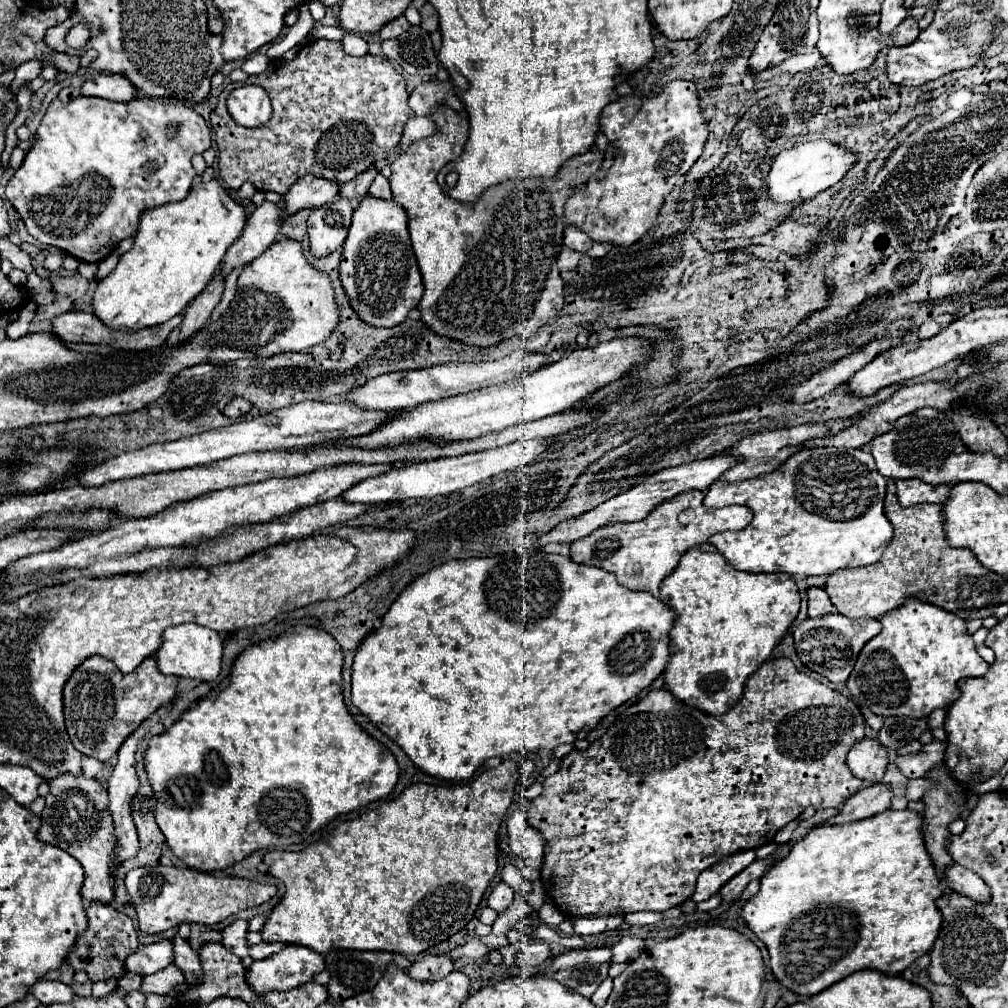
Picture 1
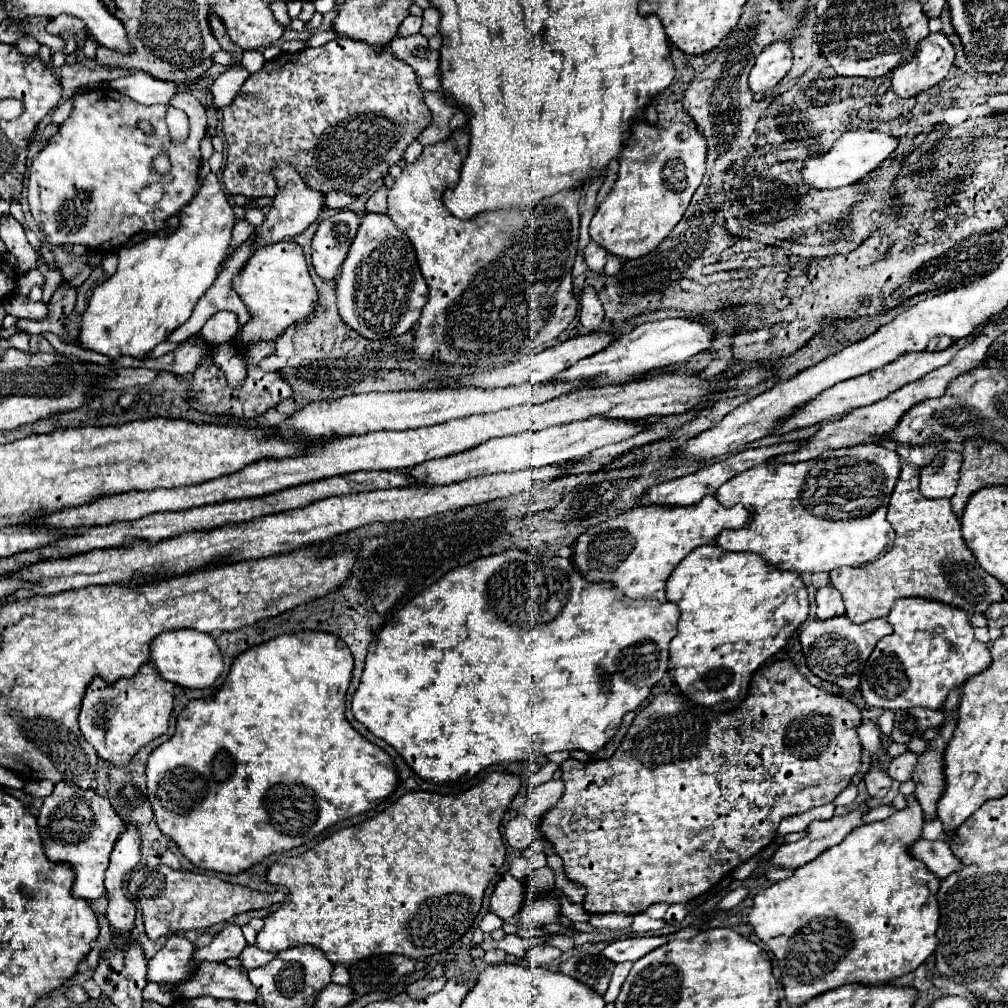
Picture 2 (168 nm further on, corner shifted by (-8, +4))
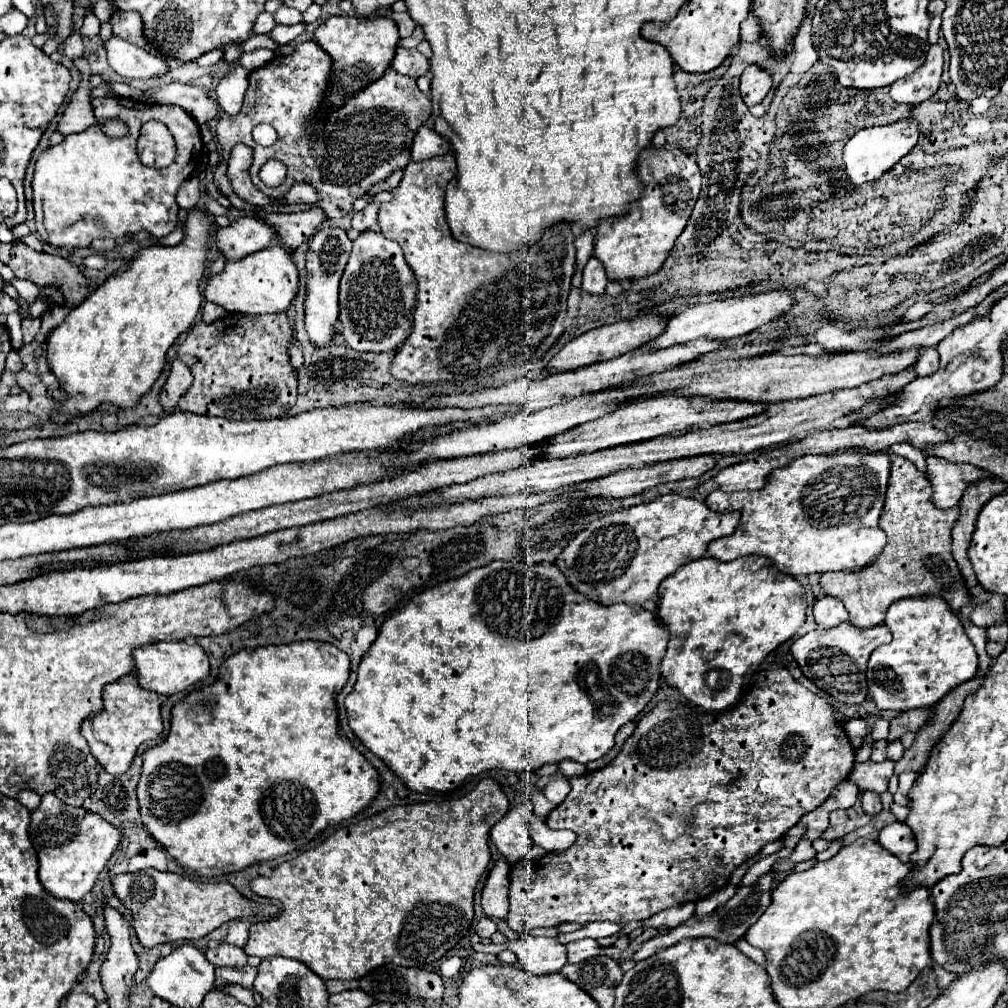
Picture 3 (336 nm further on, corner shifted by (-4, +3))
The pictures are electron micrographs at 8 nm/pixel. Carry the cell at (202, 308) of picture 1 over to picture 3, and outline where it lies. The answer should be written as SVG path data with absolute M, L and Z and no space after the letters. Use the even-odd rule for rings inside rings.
M172 361L170 375L160 391L160 403L162 403L166 413L170 413L176 407L178 399L188 391L190 385L192 385L190 369L182 361Z

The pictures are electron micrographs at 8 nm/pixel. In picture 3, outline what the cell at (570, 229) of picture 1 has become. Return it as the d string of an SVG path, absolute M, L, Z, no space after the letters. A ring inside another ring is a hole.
M592 255L582 271L582 289L586 289L592 295L602 295L606 281L608 281L608 277L606 277L602 261L598 261L598 257Z

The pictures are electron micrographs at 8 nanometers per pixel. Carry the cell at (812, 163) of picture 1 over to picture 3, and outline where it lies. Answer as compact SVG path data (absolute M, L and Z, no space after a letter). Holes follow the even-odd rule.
M900 119L900 121L884 125L884 127L860 129L844 145L844 165L846 165L846 175L848 175L850 183L862 185L866 181L874 181L880 175L884 175L894 163L898 163L906 153L912 151L912 147L918 141L918 135L920 135L918 123L912 119Z

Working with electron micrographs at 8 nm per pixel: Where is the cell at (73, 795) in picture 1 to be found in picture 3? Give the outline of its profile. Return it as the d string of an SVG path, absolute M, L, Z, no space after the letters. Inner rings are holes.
M46 793L38 811L32 813L30 841L38 853L38 877L44 889L54 897L80 903L92 891L100 871L120 843L120 829L84 807L66 805L54 793Z

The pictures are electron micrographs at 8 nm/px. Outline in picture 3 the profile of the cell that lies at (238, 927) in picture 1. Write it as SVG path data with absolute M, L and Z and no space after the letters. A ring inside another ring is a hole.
M226 941L206 949L206 957L214 967L224 967L224 965L226 967L242 967L248 961L244 949L240 949L236 945L230 945Z

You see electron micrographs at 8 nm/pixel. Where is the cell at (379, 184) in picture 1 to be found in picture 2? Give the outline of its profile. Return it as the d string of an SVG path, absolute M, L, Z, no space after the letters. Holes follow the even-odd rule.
M378 186L376 192L372 192L372 196L366 202L366 212L370 214L384 214L386 212L386 186Z

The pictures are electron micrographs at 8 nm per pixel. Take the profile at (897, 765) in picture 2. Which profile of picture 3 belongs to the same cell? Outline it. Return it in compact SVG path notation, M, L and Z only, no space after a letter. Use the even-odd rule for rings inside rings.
M886 759L882 763L874 763L874 761L866 761L866 763L856 763L850 779L858 785L858 789L862 791L876 791L876 793L884 793L888 791L888 781L892 777L894 771L894 761Z

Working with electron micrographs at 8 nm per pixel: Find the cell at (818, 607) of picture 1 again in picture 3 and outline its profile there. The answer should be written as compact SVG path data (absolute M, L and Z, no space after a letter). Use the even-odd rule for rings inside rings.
M824 595L814 601L814 619L820 629L828 629L848 621L848 611L840 599Z

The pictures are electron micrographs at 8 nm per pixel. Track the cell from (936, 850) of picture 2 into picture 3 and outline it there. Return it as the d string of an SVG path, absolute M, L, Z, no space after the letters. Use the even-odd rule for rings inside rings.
M892 823L880 831L878 843L896 855L900 861L910 863L910 855L916 851L916 837L906 823Z

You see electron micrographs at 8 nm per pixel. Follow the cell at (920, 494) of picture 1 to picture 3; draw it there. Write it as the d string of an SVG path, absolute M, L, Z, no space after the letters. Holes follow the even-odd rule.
M926 457L926 477L932 485L932 501L940 509L956 507L968 483L986 475L986 471L974 465L954 465L942 457Z

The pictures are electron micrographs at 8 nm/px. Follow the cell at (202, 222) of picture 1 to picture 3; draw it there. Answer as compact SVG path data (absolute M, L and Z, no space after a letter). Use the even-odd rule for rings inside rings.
M190 209L184 223L184 237L174 247L144 247L138 249L126 269L120 269L106 277L92 295L70 311L62 325L58 325L48 337L48 363L56 375L60 387L70 395L62 401L54 413L56 423L66 423L78 413L90 413L100 403L112 403L118 407L132 407L152 387L156 377L166 365L166 353L180 333L184 333L202 305L200 281L204 277L206 261L210 255L210 243L216 233L216 223L206 209Z

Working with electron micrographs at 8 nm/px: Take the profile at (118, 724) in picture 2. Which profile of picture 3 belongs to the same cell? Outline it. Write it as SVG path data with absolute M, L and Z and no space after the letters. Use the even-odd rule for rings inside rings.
M134 673L118 679L104 687L104 709L90 719L84 719L80 733L90 745L96 761L110 773L122 775L130 769L130 761L134 759L138 747L144 741L158 739L162 733L162 715L160 715L160 697L158 693L150 693L134 681Z

